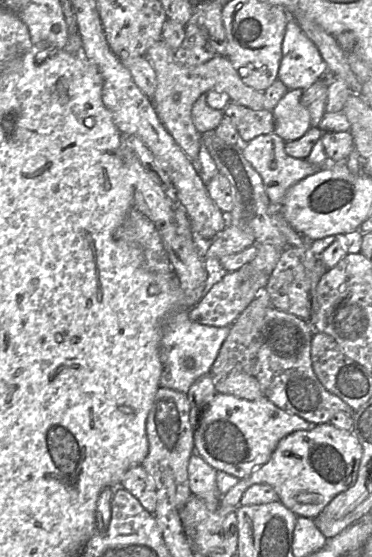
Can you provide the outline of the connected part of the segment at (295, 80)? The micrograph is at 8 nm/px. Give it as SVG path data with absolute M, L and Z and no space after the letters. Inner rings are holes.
M289 18L282 41L282 58L277 78L288 90L305 90L327 71L327 65L316 45L297 22Z

